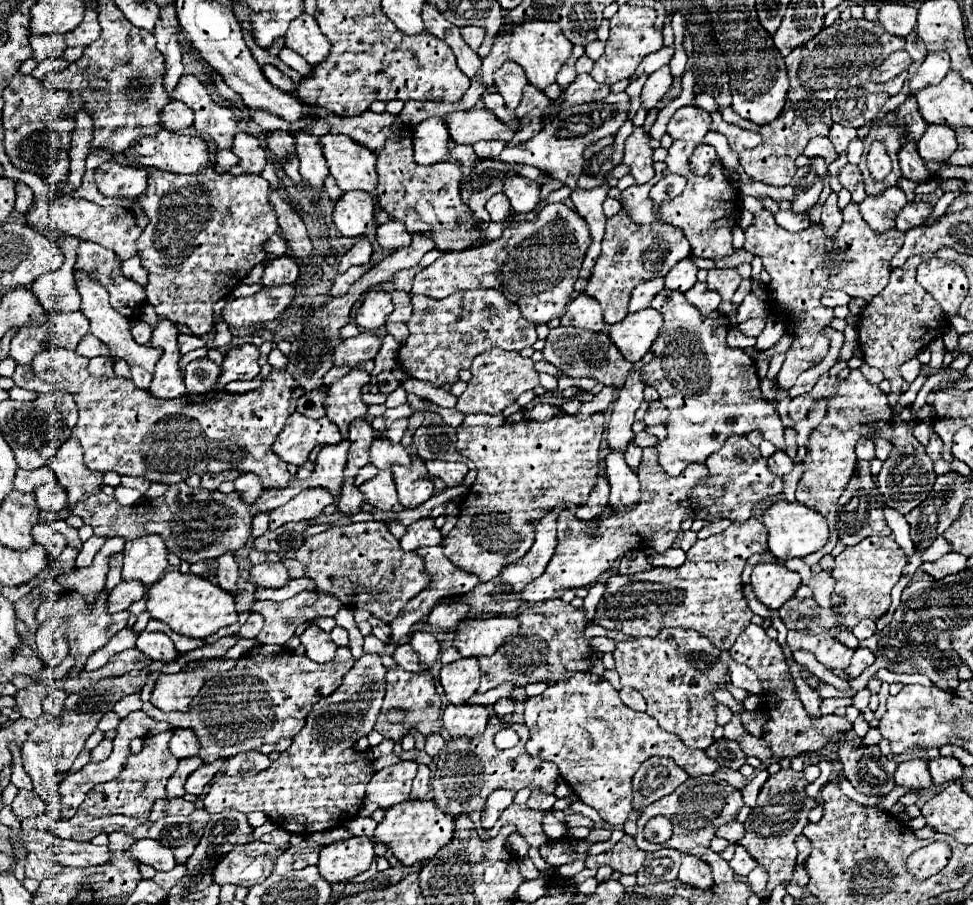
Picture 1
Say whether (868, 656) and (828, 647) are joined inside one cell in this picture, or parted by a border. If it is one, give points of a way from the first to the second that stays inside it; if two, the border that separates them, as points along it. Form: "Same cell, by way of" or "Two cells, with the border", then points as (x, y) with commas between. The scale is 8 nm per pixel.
Two cells, with the border (845, 670), (850, 666), (852, 657), (854, 656), (854, 650)

